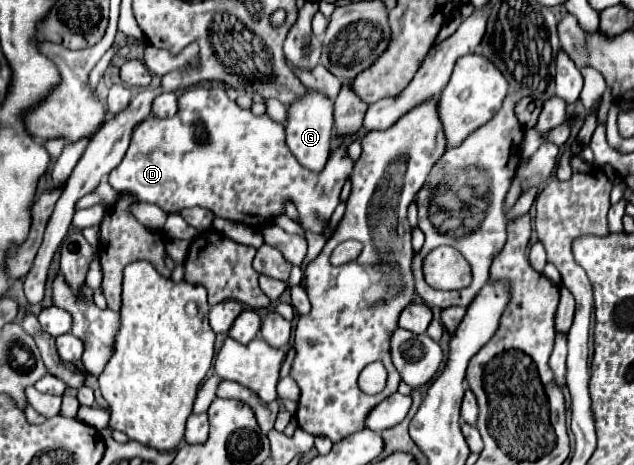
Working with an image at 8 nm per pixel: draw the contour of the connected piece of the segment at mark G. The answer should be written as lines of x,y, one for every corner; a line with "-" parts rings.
307,90
303,96
297,96
293,104
287,108
287,146
297,156
297,160
313,170
319,172
331,150
331,134
333,134
333,100
321,92

